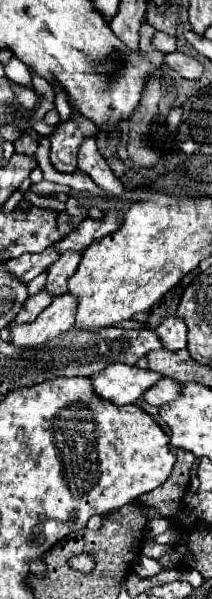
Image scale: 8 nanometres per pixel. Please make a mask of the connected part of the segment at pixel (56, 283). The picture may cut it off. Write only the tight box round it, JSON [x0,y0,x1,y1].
[45,250,83,296]

